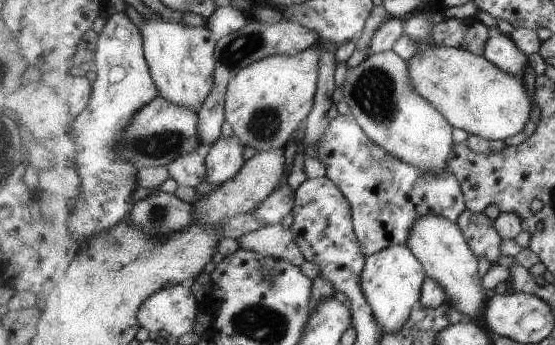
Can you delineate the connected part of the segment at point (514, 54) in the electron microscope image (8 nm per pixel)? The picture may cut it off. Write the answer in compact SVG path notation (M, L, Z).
M491 27L484 56L510 74L522 77L528 66L528 55L512 40L510 35L502 33L498 27Z

